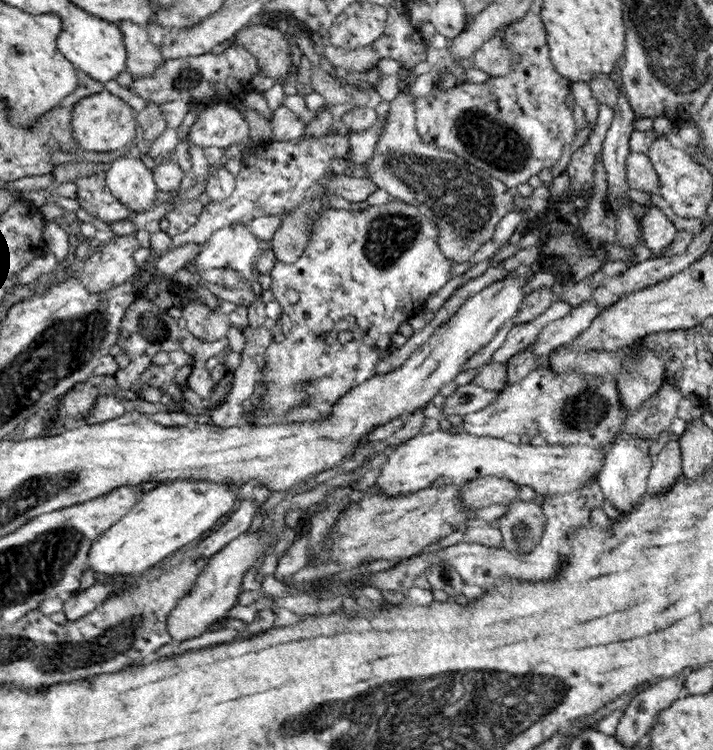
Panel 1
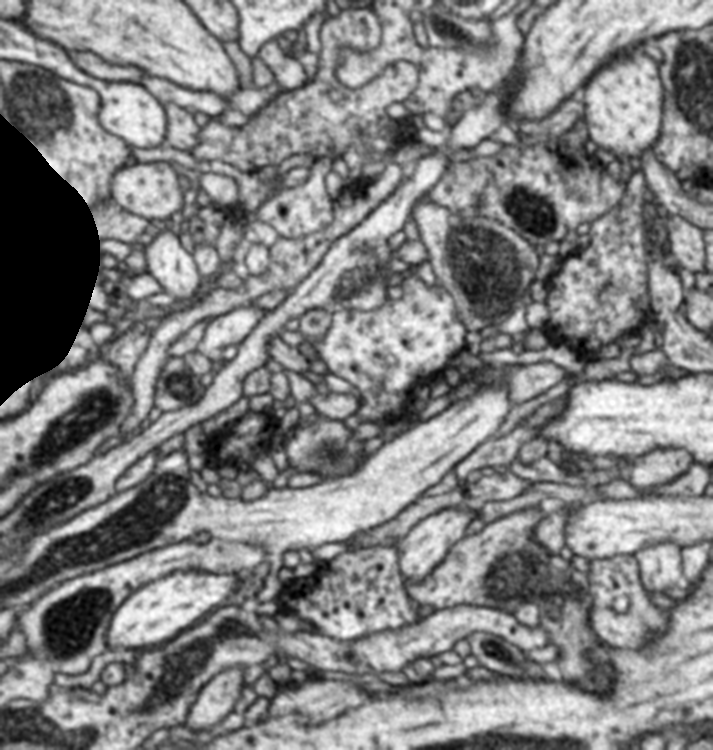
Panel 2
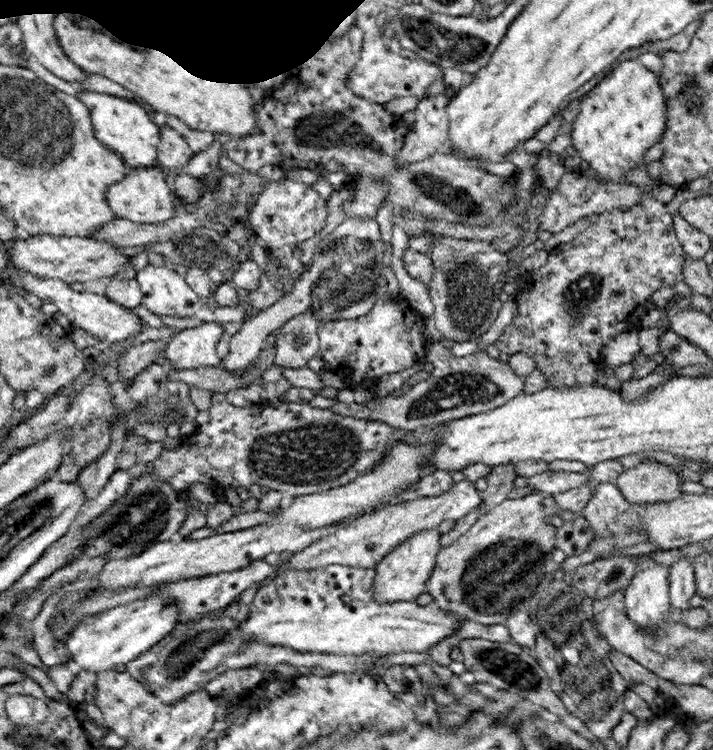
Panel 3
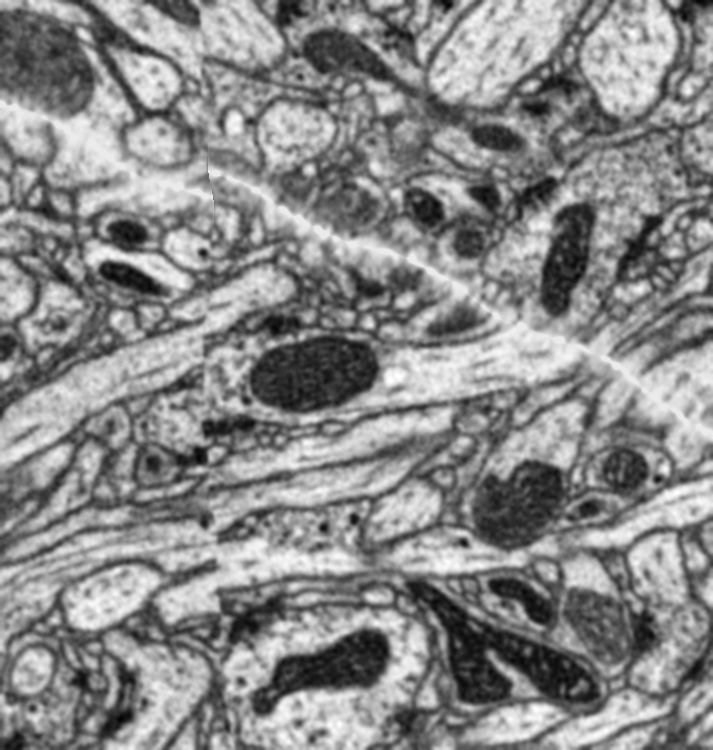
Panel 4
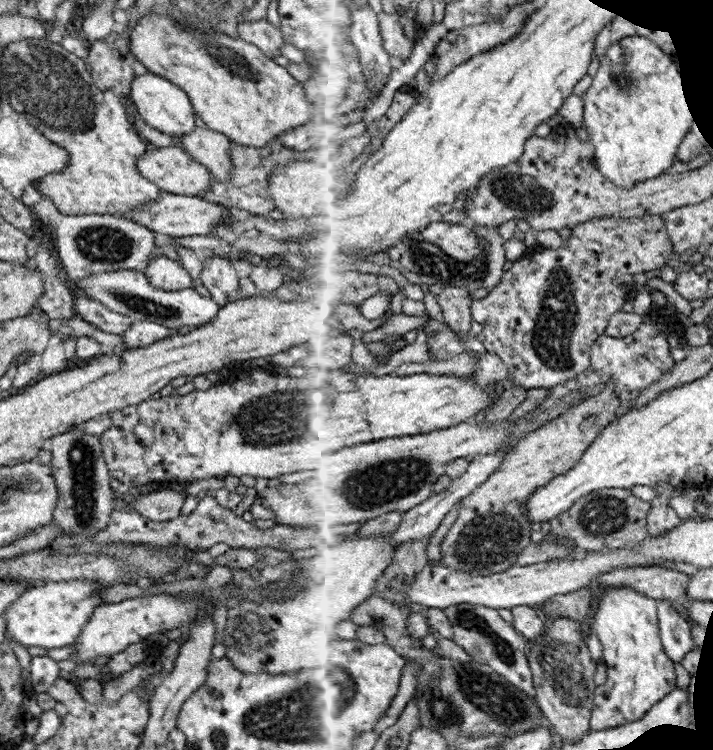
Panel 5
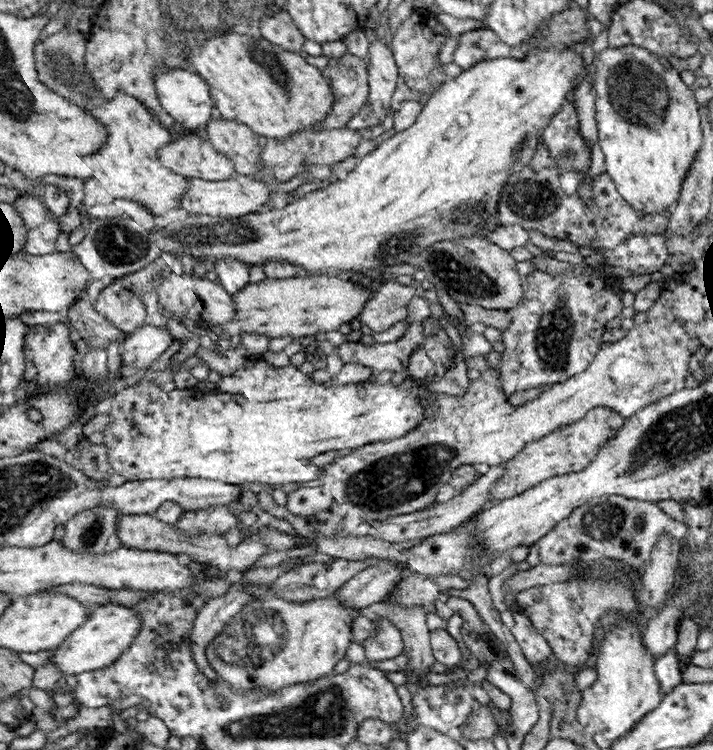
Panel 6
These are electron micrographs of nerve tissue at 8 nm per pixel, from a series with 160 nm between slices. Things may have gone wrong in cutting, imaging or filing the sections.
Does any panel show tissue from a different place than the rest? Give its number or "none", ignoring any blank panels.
none

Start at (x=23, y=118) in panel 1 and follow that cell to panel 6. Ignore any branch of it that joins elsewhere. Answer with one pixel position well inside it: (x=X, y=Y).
(x=128, y=167)

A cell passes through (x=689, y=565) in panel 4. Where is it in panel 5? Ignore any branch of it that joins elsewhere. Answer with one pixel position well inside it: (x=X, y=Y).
(x=675, y=634)

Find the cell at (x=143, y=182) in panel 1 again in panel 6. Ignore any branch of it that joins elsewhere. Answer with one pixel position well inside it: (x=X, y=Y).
(x=178, y=290)

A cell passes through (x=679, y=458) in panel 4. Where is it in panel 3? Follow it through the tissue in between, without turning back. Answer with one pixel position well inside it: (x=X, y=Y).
(x=649, y=483)

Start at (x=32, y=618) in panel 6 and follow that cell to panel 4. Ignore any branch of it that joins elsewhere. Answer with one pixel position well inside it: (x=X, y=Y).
(x=101, y=601)

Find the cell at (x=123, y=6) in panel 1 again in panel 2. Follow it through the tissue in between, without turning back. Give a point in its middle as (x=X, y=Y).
(x=90, y=64)

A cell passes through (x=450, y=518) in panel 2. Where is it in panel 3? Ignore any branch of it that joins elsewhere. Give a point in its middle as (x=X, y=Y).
(x=401, y=576)

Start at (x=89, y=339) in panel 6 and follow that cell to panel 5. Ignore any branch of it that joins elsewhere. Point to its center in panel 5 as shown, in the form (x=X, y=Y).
(x=57, y=303)

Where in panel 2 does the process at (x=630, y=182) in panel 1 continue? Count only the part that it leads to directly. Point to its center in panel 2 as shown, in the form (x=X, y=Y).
(x=686, y=240)

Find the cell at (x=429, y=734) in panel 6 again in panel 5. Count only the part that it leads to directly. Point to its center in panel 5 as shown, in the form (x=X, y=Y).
(x=425, y=747)

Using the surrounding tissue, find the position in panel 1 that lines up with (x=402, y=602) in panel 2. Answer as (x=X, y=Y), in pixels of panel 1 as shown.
(x=369, y=543)

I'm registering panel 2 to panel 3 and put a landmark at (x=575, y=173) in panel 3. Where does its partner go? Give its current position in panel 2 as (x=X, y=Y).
(x=597, y=174)

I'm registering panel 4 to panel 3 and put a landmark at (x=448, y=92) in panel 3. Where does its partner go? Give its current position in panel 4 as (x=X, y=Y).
(x=448, y=9)

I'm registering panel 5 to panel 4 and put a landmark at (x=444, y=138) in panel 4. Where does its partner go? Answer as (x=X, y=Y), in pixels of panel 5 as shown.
(x=439, y=180)

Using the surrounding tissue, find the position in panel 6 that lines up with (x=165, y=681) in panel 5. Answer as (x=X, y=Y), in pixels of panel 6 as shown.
(x=173, y=679)

